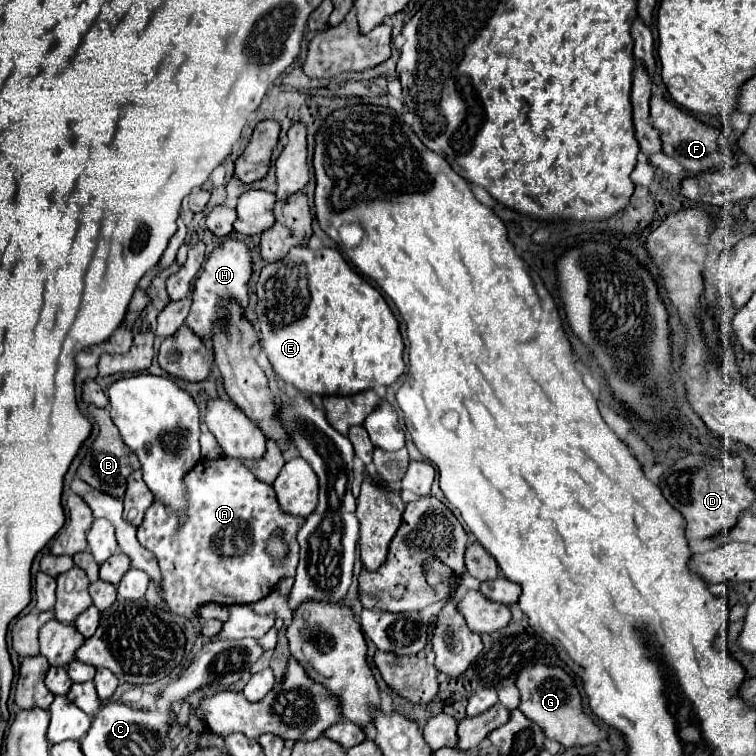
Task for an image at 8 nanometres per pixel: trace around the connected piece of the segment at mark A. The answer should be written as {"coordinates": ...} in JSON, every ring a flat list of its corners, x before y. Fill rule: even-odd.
{"coordinates":[[231,457,199,461,193,467,193,471,187,473,185,485,187,485,187,497,189,497,187,523,179,525,177,515,165,505,159,505,155,501,147,509,143,525,137,529,139,543,145,549,149,549,159,561,159,567,163,573,163,595,173,613,183,615,187,619,197,617,197,609,203,603,219,603,219,599,211,599,211,597,221,597,223,603,219,605,255,603,267,597,279,579,295,577,295,569,299,561,299,545,297,545,295,535,301,529,305,517,291,517,289,513,283,513,279,509,279,501,275,497,273,485,259,481,255,475,249,473,249,469,241,461,231,459],[281,525,285,525,283,537,287,545,287,555,281,561,275,561,273,555,267,553,267,539]]}

